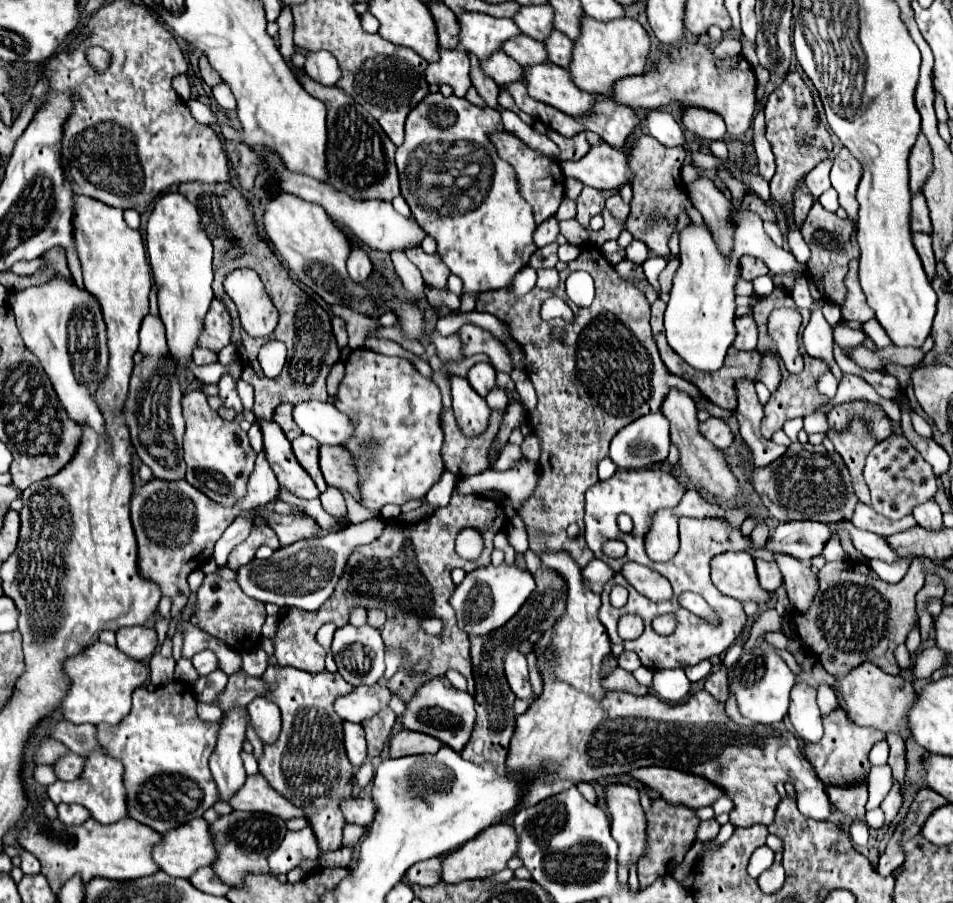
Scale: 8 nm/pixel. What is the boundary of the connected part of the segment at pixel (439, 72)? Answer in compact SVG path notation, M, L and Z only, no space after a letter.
M440 50L440 60L428 64L426 68L426 80L428 84L450 84L454 88L454 94L458 98L464 98L468 88L472 86L468 54L462 50Z

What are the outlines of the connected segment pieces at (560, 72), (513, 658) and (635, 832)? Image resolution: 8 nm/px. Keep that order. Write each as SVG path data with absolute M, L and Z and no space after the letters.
M550 62L538 64L534 68L526 68L524 80L528 82L530 96L574 116L580 120L594 110L596 96L580 90L570 72L562 66L554 66Z
M510 650L506 654L506 664L504 664L504 670L506 670L506 678L508 678L508 684L512 688L512 692L520 698L520 700L534 700L536 694L530 686L530 680L528 680L528 664L526 664L526 656L522 656L518 650Z
M608 784L604 788L610 814L612 838L618 844L618 862L630 866L646 850L646 818L638 800L638 790L628 784Z

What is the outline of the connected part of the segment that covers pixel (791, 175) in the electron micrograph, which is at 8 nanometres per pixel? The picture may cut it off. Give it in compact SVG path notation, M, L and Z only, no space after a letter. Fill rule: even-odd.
M788 72L786 80L768 96L766 106L766 138L776 156L776 174L770 180L774 208L792 208L794 184L802 180L818 162L832 154L832 138L824 124L818 120L818 112L812 100L812 92L798 72Z

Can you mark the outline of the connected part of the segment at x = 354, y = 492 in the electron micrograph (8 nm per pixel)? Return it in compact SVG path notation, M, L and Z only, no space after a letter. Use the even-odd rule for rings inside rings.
M320 448L320 468L328 486L348 492L360 502L360 480L352 454L346 448Z

